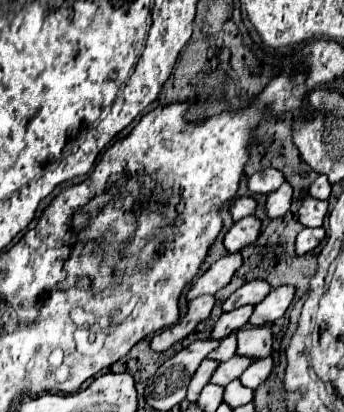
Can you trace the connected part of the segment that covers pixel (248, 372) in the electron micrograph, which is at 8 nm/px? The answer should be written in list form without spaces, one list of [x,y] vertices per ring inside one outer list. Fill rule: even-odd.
[[[268,356],[268,358],[260,358],[260,360],[256,360],[256,362],[252,362],[244,372],[242,372],[242,376],[238,378],[240,382],[242,382],[242,386],[246,386],[246,388],[258,388],[268,376],[270,376],[270,372],[272,372],[272,358]]]

